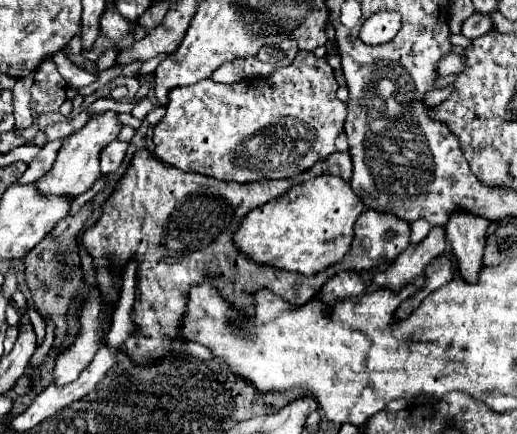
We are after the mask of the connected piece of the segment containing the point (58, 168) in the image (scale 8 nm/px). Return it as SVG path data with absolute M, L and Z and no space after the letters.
M106 111L100 113L98 117L88 119L88 123L72 133L68 139L62 141L62 147L58 151L58 157L52 165L52 169L38 179L38 183L34 183L34 187L38 189L38 193L46 193L46 195L66 195L66 197L78 197L82 193L86 193L96 179L100 179L100 151L118 137L118 131L122 129L122 125L116 121L116 113Z

